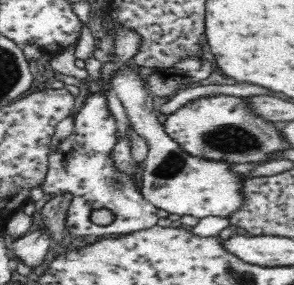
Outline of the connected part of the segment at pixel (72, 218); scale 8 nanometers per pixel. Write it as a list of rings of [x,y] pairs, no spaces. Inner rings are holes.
[[[116,25],[115,52],[116,62],[102,64],[99,79],[102,84],[100,90],[89,91],[89,84],[83,88],[85,96],[82,106],[73,115],[73,130],[60,140],[52,151],[52,158],[48,163],[45,180],[41,186],[44,194],[50,196],[71,194],[67,212],[65,212],[65,227],[73,236],[111,236],[131,235],[132,233],[148,230],[157,224],[156,206],[153,206],[135,185],[133,175],[119,170],[114,163],[112,150],[116,145],[117,126],[115,117],[107,104],[107,91],[112,91],[112,81],[115,75],[125,68],[127,62],[138,52],[140,38],[132,29],[125,29]],[[107,85],[108,89],[103,89]],[[105,208],[113,215],[113,220],[107,225],[97,225],[91,221],[91,212]]]

